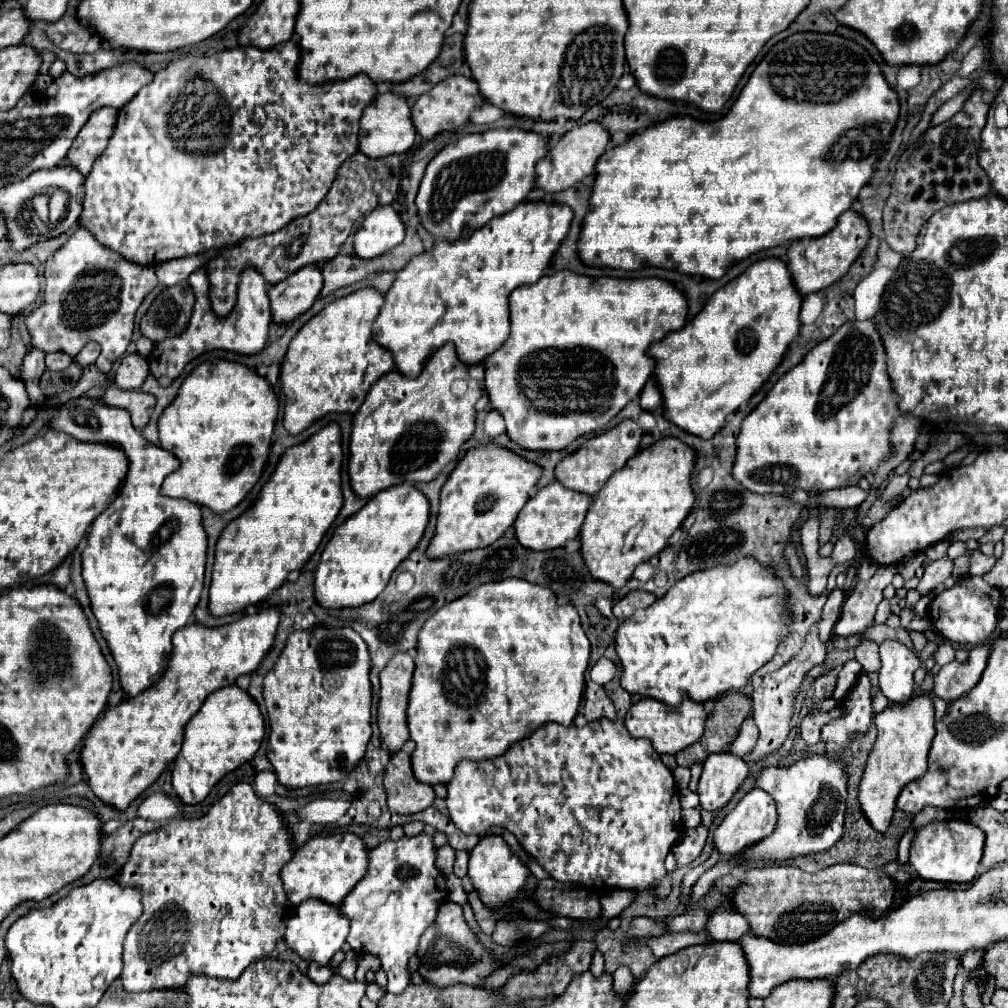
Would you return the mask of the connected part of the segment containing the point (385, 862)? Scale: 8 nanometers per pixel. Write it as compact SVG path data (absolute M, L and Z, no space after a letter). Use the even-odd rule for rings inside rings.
M421 833L417 837L403 837L399 841L385 841L379 847L369 851L369 867L365 877L347 893L343 903L339 905L339 913L349 919L351 929L347 935L347 943L355 953L369 953L381 961L381 967L389 975L389 991L401 993L409 985L407 961L417 951L417 943L425 927L433 923L433 915L437 915L437 907L445 901L445 877L435 867L435 847L431 837Z

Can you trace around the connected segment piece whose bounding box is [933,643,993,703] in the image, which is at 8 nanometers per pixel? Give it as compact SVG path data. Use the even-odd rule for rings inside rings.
M991 643L977 645L971 649L969 661L965 661L965 663L951 661L951 663L943 665L941 671L935 675L933 693L947 703L969 693L979 683L985 667L987 667L987 659L989 659L991 649L993 649Z

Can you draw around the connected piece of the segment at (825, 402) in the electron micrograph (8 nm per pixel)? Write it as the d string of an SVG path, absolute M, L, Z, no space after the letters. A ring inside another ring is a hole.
M847 321L843 327L839 327L829 339L821 341L819 345L815 345L805 359L793 367L791 371L787 371L773 387L771 391L765 395L765 399L745 417L745 421L741 423L741 431L737 437L737 453L735 453L735 463L731 469L731 475L735 481L741 483L741 487L745 487L747 491L753 493L775 493L775 495L783 495L785 491L791 489L811 489L815 487L817 491L825 491L825 489L841 489L845 487L847 479L851 477L865 477L865 475L873 475L875 469L879 467L881 461L885 461L889 457L889 435L891 435L891 423L893 419L901 417L901 413L897 411L897 403L893 399L893 391L891 391L891 383L889 383L889 375L885 371L885 351L881 347L881 339L877 337L877 329L873 327L873 321Z

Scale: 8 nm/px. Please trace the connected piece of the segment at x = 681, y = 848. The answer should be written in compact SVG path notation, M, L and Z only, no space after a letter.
M699 825L695 829L683 829L683 833L679 835L679 839L671 851L677 859L677 867L685 867L693 859L697 859L703 851L705 839L707 839L707 827L705 825Z

